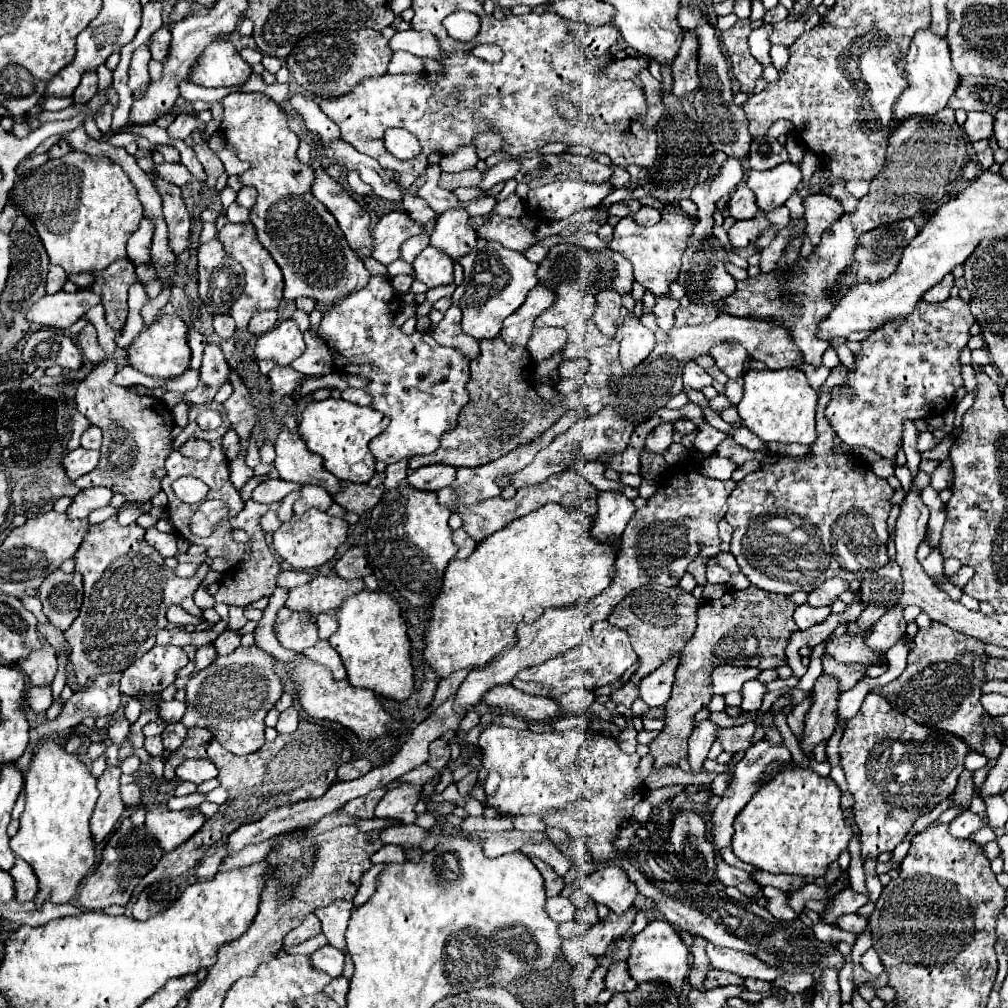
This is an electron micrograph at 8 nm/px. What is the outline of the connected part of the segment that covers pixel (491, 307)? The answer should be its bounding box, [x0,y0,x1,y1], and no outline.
[454,240,536,340]

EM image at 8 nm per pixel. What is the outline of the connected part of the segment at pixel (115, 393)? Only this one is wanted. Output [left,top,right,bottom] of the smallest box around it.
[74,358,172,502]

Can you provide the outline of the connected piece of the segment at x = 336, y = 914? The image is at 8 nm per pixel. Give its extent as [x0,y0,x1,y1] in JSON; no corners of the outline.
[314,900,352,952]

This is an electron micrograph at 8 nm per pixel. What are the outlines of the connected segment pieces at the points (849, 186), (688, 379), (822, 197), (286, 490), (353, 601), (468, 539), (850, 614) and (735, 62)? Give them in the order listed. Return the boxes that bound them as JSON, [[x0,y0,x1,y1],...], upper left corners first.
[[846,180,870,198],[682,360,712,388],[804,194,844,246],[252,478,302,504],[328,590,414,700],[452,528,478,560],[786,604,862,678],[722,20,763,94]]

